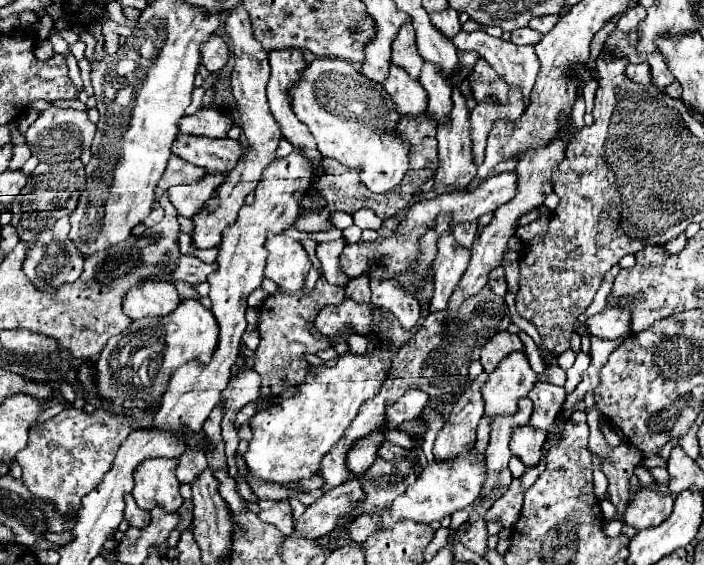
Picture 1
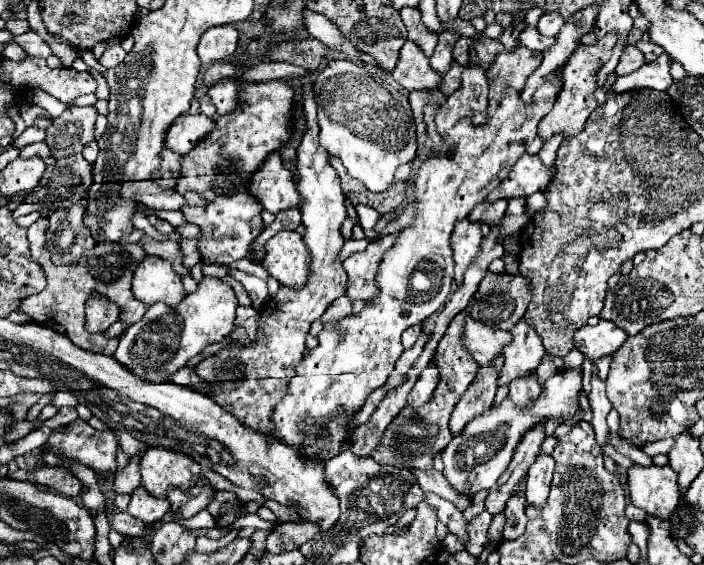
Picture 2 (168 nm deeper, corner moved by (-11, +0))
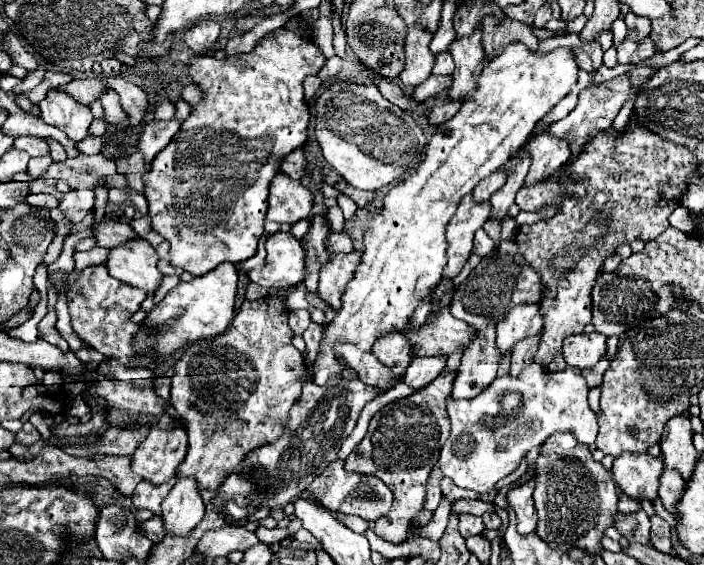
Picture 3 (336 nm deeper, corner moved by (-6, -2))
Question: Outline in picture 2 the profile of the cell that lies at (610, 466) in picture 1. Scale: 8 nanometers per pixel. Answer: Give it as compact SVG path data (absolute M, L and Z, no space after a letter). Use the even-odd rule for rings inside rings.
M596 364L592 366L592 392L590 392L590 408L594 414L592 426L596 432L598 444L608 442L608 426L606 426L606 414L612 410L612 404L608 402L608 396L604 392L604 382L598 378L598 368Z

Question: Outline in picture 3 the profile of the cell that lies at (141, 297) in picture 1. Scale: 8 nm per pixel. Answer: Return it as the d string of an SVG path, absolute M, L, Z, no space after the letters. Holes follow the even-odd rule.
M131 240L131 244L127 242L111 250L107 270L117 280L153 294L165 278L157 262L157 252L147 240Z

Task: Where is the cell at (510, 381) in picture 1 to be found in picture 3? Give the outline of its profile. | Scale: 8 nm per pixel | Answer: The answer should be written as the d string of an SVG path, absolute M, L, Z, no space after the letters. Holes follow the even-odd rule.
M525 304L513 308L499 324L497 324L497 348L499 352L511 354L515 344L527 336L535 336L543 328L543 318L539 314L537 304Z

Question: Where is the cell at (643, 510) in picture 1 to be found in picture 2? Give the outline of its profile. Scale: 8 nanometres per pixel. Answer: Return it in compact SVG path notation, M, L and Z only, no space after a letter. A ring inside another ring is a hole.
M632 466L628 468L628 492L634 506L652 516L668 520L676 510L680 486L676 486L676 472L666 466Z

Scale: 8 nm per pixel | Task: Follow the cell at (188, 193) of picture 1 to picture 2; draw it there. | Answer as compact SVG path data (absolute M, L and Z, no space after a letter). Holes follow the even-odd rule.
M128 180L120 184L120 198L136 202L152 210L180 210L184 208L184 196L176 190L160 188L154 180Z

